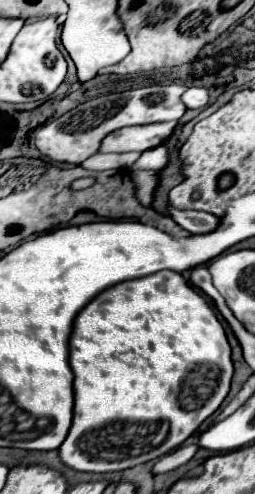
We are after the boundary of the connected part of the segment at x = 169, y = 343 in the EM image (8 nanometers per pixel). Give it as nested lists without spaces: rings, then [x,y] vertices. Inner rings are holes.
[[[160,270],[156,274],[144,276],[144,278],[134,278],[120,282],[106,292],[100,292],[92,302],[88,302],[80,314],[74,320],[74,330],[70,336],[70,368],[74,372],[74,420],[72,428],[68,432],[68,438],[60,446],[60,458],[66,466],[80,470],[80,472],[116,472],[116,470],[126,470],[156,458],[162,458],[176,450],[188,436],[192,436],[200,424],[218,410],[222,400],[226,398],[230,390],[230,380],[234,374],[232,358],[230,358],[230,346],[226,340],[226,332],[216,318],[214,310],[210,304],[204,300],[202,294],[198,294],[182,274],[174,270]]]

